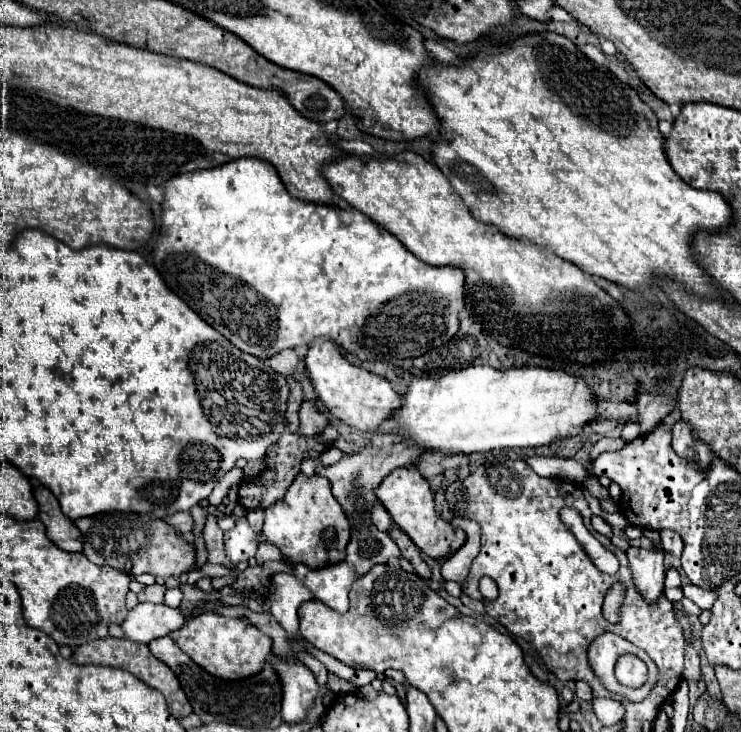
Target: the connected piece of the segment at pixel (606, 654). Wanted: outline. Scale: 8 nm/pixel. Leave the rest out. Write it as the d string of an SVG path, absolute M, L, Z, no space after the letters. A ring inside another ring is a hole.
M602 634L598 636L592 644L590 644L590 652L588 652L588 658L590 658L590 664L598 676L598 680L614 694L622 694L626 696L628 700L642 700L642 696L646 696L646 692L650 692L650 688L654 686L656 682L656 674L658 669L656 664L649 656L646 656L646 652L640 648L636 648L632 642L616 636L616 634ZM622 654L633 654L639 657L648 668L648 680L644 686L640 688L628 688L624 684L620 684L614 676L614 666L616 666L616 660L622 656Z

